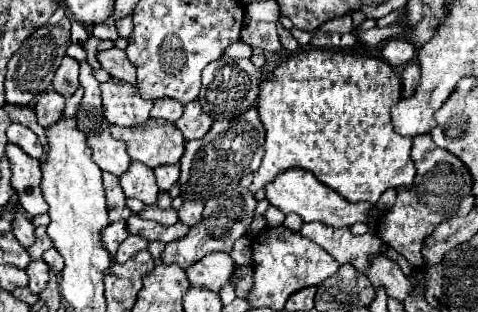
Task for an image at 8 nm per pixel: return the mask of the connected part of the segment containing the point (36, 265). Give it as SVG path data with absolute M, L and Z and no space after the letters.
M31 260L27 266L27 276L29 276L29 288L31 292L39 294L49 280L49 266L43 260Z

